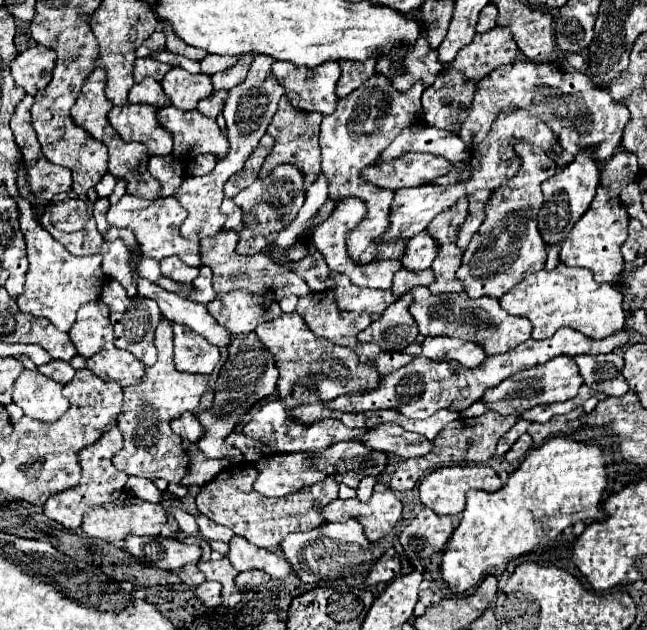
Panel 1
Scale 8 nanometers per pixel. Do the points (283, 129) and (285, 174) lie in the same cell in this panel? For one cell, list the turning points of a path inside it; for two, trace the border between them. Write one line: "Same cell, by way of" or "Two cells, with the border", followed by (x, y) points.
Two cells, with the border (259, 176), (267, 177), (280, 165), (296, 165), (296, 167), (303, 171), (302, 175), (304, 176), (304, 187), (306, 189)

